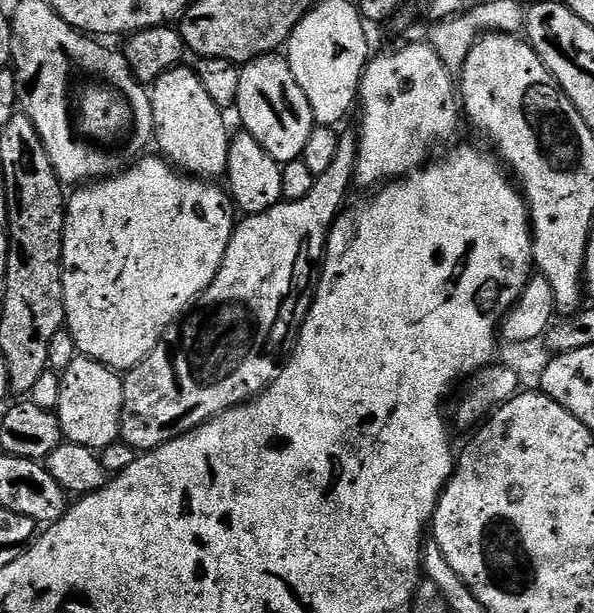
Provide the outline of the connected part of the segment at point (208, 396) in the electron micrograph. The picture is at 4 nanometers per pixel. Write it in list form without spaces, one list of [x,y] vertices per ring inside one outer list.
[[[356,134],[341,135],[339,141],[339,150],[335,152],[335,161],[327,168],[327,173],[317,176],[315,185],[311,185],[311,193],[299,201],[282,201],[267,209],[258,215],[251,215],[242,218],[234,226],[233,236],[227,245],[227,253],[223,257],[223,265],[219,265],[219,273],[215,273],[215,281],[197,300],[195,306],[184,317],[172,323],[163,333],[163,337],[155,345],[155,349],[145,358],[138,367],[133,368],[124,376],[123,382],[123,417],[121,418],[120,438],[127,445],[131,445],[138,452],[144,453],[151,451],[153,448],[195,429],[200,423],[206,423],[207,420],[213,419],[216,415],[222,415],[228,407],[237,407],[241,403],[247,403],[255,395],[260,395],[268,387],[271,381],[280,373],[282,366],[293,349],[294,343],[297,342],[297,335],[301,331],[303,321],[307,317],[309,307],[313,303],[313,293],[317,285],[317,280],[321,278],[321,263],[325,260],[325,242],[329,236],[329,231],[333,223],[341,214],[346,206],[345,198],[349,195],[349,186],[352,188],[355,183],[357,173],[357,154],[359,145],[357,144],[358,136]]]

